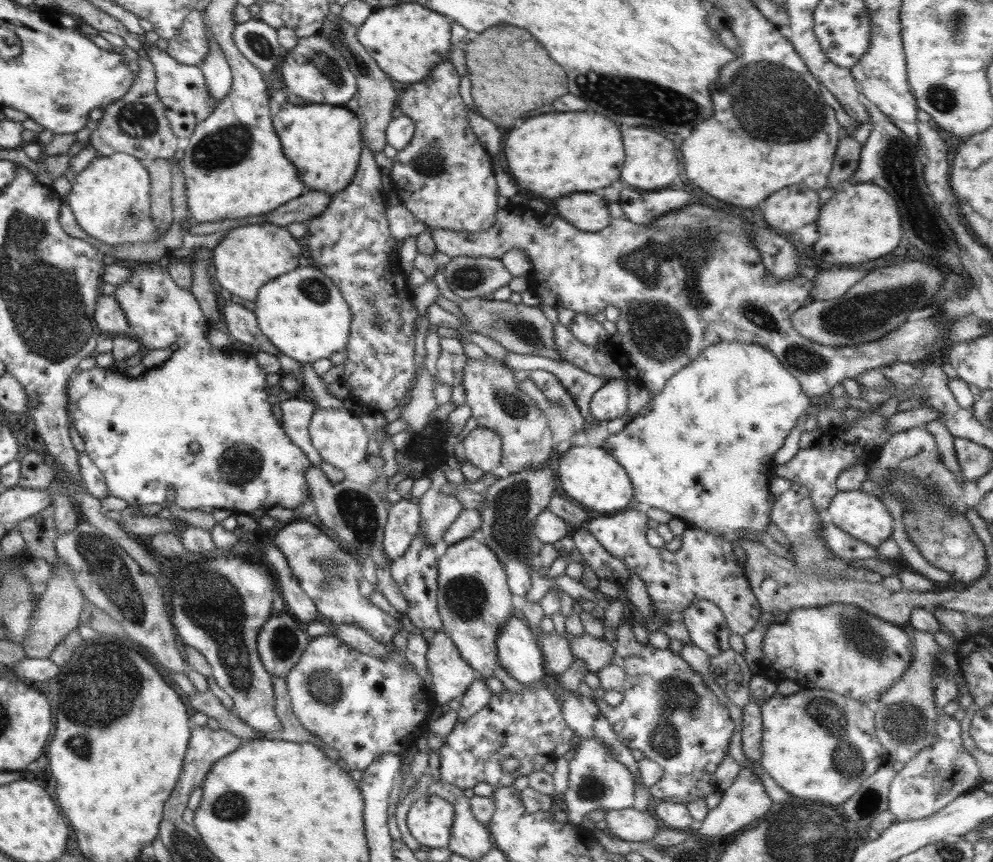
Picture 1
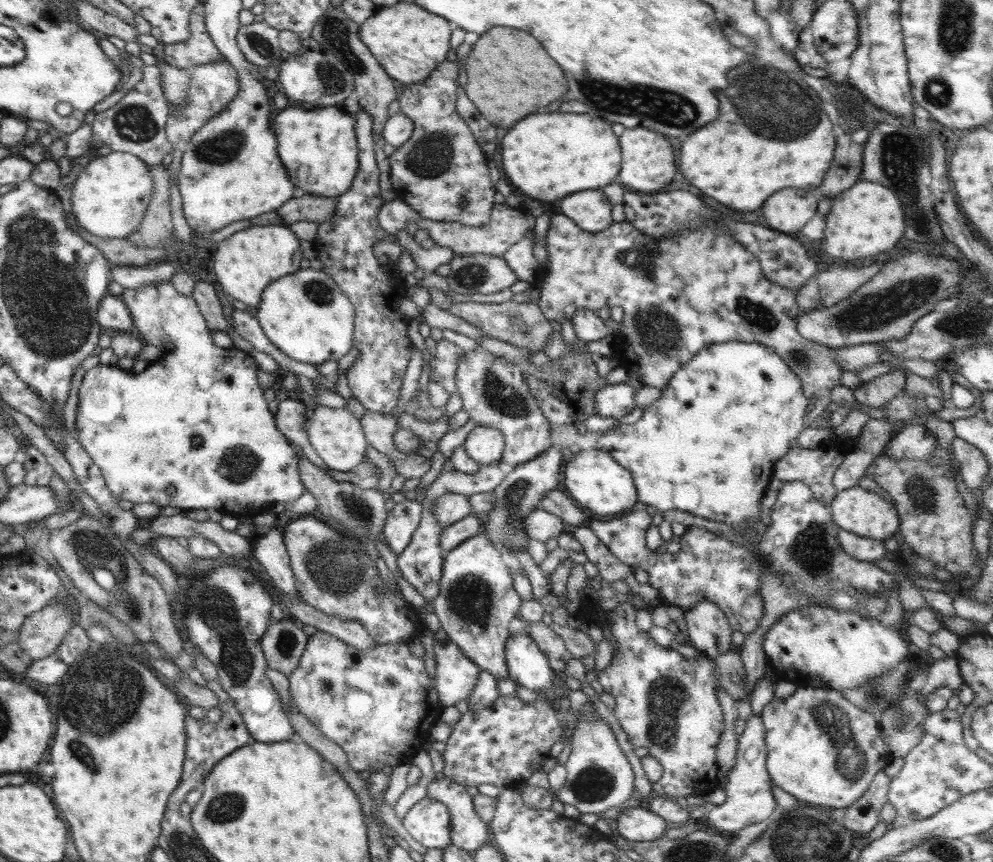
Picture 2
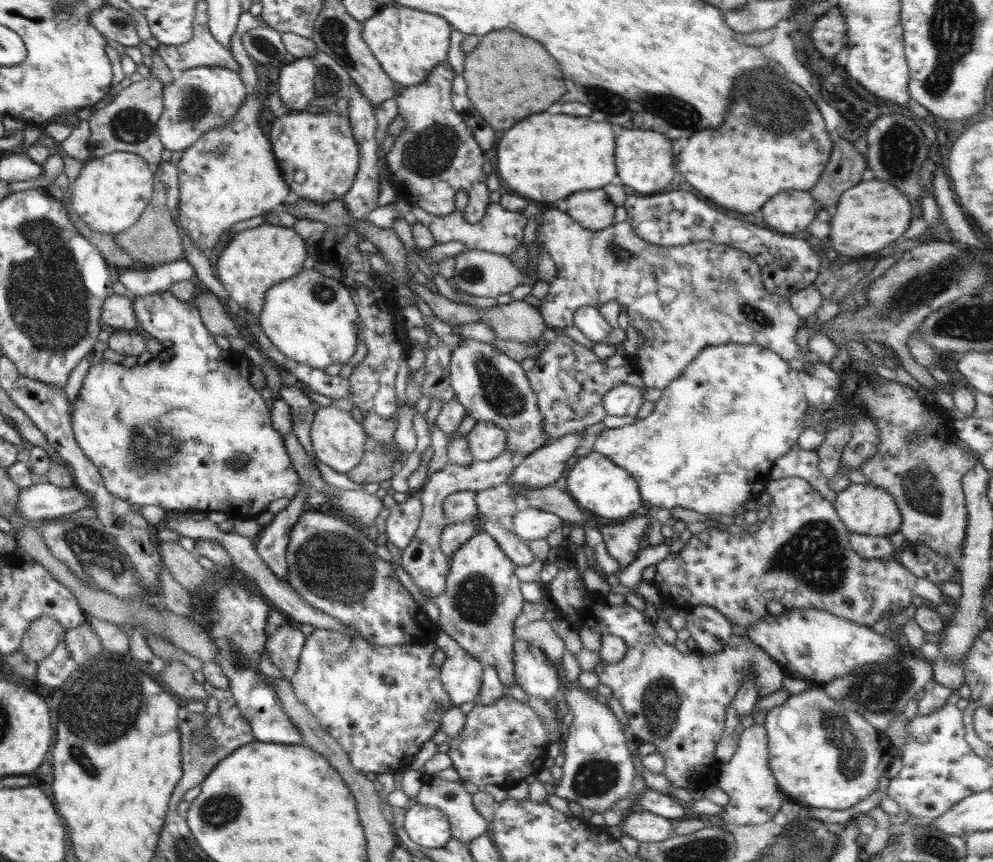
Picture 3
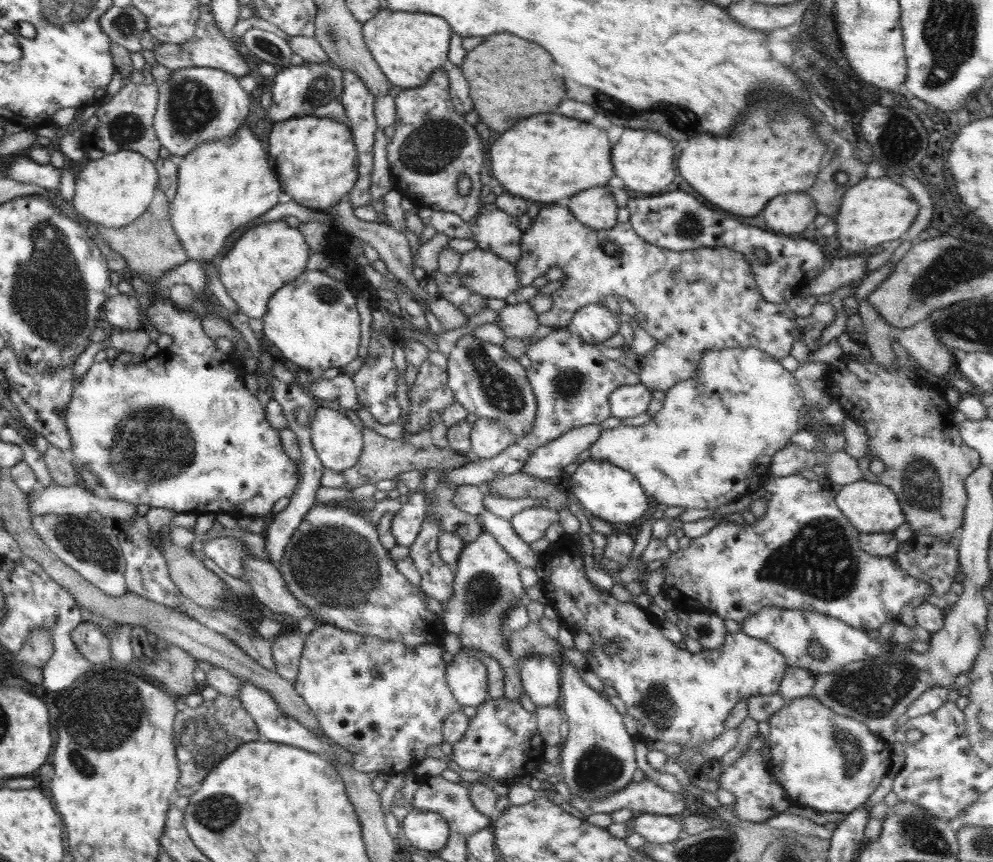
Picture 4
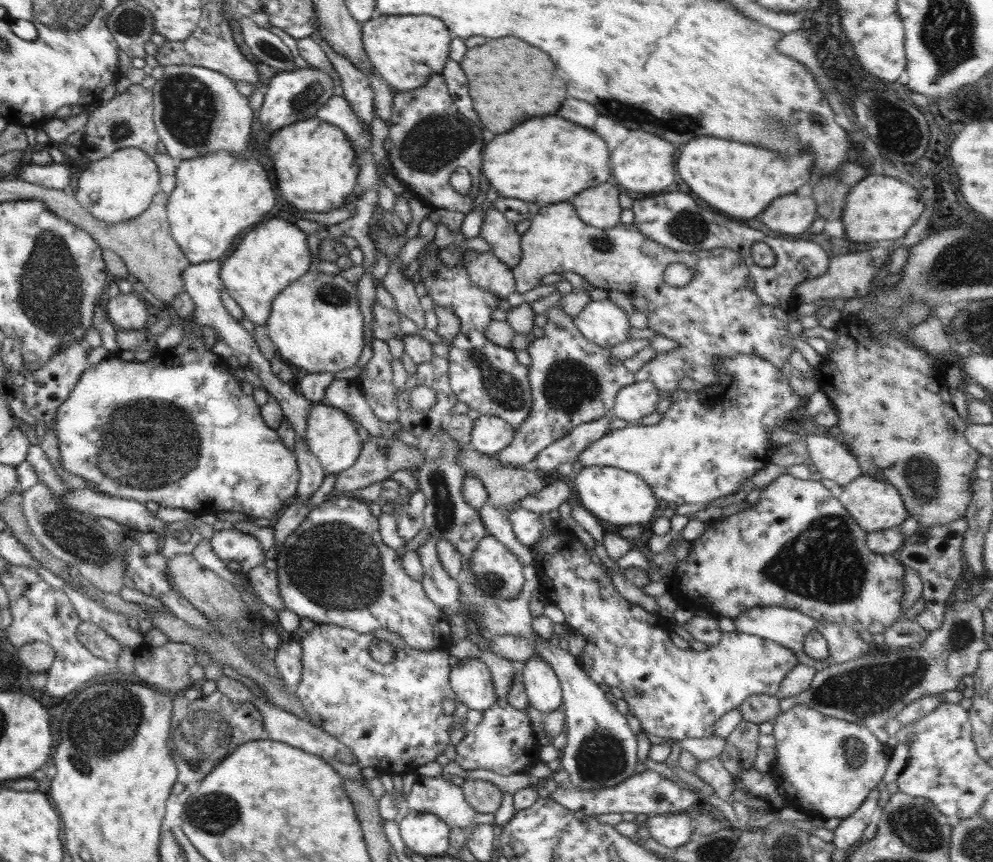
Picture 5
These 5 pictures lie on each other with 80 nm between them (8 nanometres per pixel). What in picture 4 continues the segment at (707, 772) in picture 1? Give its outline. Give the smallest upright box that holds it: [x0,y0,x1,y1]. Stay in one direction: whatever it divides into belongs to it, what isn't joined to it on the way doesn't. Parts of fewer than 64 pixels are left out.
[541,534,788,770]

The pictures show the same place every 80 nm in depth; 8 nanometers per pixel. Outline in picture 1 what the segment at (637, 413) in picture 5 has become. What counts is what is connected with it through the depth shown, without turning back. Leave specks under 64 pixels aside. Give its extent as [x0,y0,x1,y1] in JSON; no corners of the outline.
[589,379,628,421]

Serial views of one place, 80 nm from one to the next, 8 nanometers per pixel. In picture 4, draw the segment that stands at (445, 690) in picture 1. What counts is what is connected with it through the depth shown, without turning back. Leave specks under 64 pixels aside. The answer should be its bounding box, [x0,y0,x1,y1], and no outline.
[445,651,488,708]

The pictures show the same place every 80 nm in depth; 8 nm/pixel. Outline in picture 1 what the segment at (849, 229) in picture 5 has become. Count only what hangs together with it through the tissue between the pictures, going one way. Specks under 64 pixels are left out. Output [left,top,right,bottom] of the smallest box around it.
[815,183,902,264]

